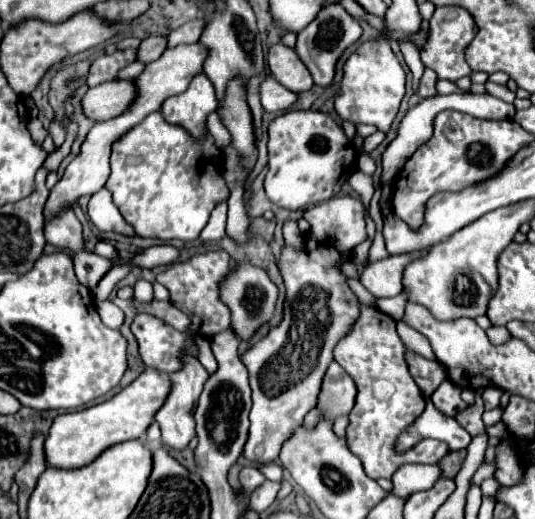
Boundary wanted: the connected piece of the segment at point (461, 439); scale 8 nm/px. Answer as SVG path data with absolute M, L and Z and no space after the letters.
M429 400L425 404L425 410L415 418L415 424L411 424L411 428L399 436L397 452L405 452L425 438L437 438L441 442L447 442L451 450L467 448L467 444L471 444L469 432L455 418L443 416Z

